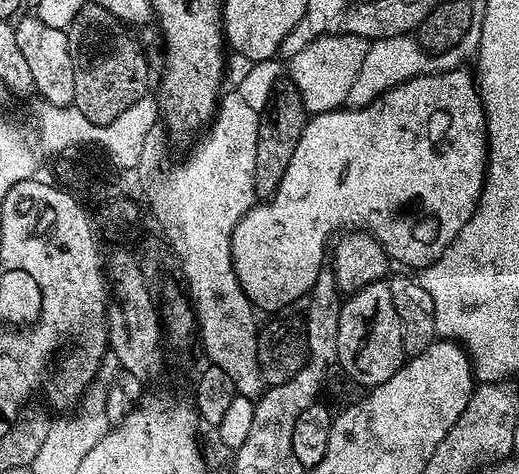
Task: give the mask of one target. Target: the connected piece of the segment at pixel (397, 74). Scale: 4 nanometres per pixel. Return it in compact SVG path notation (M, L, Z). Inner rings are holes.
M476 22L455 48L437 54L427 52L413 35L373 41L366 49L364 63L360 65L356 79L352 81L352 90L348 90L345 107L363 108L371 104L377 96L382 96L390 88L403 84L405 80L411 80L413 76L425 76L431 72L451 72L452 69L465 65L465 60L473 61L481 33L482 25Z

